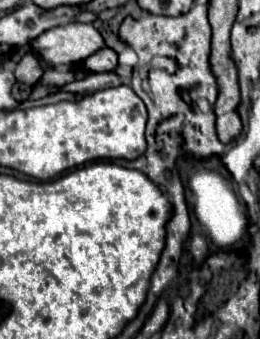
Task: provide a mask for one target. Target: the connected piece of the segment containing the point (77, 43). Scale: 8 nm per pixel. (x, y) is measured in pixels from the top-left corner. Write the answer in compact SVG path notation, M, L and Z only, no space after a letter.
M70 22L44 32L32 44L46 64L68 66L82 62L96 50L104 48L104 38L92 24Z

